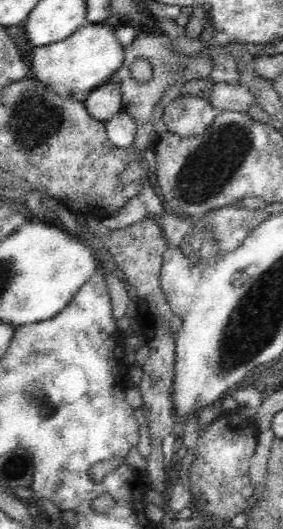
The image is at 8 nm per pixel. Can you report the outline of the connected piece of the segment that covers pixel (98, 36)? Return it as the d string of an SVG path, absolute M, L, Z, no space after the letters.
M86 22L81 29L64 41L34 49L32 53L31 76L42 82L50 91L62 96L82 91L90 93L106 83L122 65L124 47L114 36L114 30L102 23Z

